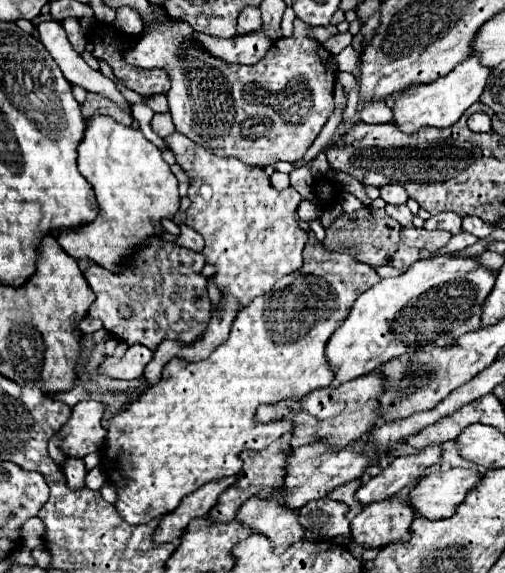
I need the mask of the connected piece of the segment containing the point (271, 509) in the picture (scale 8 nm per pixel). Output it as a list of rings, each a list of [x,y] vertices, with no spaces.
[[[275,489],[265,499],[249,497],[237,511],[237,521],[249,525],[257,533],[265,533],[273,541],[277,553],[305,539],[305,527],[299,525],[299,511],[291,511],[281,497],[281,489]]]

